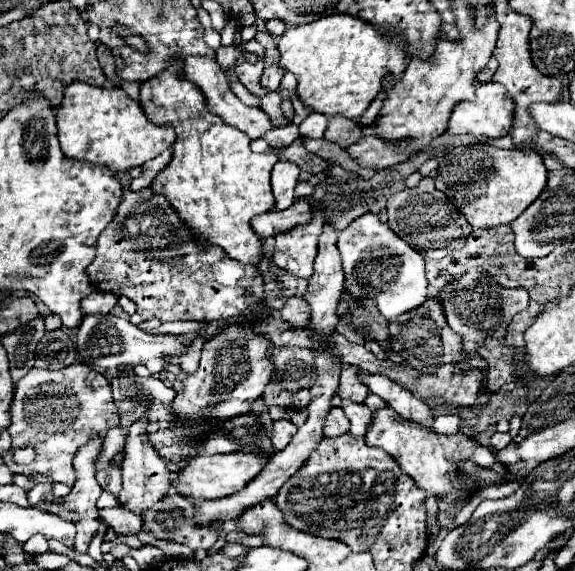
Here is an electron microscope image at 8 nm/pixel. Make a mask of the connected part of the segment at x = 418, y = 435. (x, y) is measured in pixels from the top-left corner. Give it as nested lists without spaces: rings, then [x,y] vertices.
[[[385,406],[385,408],[379,408],[379,410],[373,412],[373,420],[367,428],[365,442],[369,446],[383,448],[387,454],[391,454],[399,462],[401,470],[405,474],[409,474],[419,488],[423,488],[429,494],[439,496],[447,502],[461,498],[467,488],[473,488],[477,484],[477,482],[457,474],[457,464],[461,460],[471,460],[471,462],[479,464],[481,468],[493,468],[493,470],[505,472],[505,466],[501,466],[501,464],[497,466],[493,452],[489,448],[481,446],[471,436],[465,436],[461,432],[457,432],[453,436],[437,434],[433,428],[427,428],[427,426],[417,424],[417,422],[401,418],[391,406]]]

